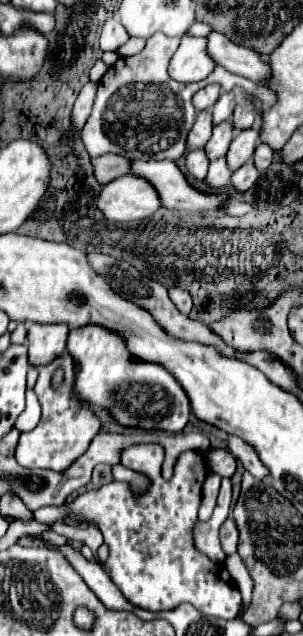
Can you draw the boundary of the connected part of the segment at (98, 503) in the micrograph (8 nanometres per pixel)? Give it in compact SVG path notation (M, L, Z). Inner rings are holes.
M133 445L123 451L121 463L133 471L143 473L149 477L149 489L143 493L135 493L129 483L113 481L109 485L103 485L97 491L87 491L79 495L73 503L65 507L43 507L33 511L33 517L41 523L51 523L65 515L65 511L75 511L79 515L85 515L89 521L93 521L109 545L109 559L105 561L109 575L113 583L121 589L121 593L131 601L133 605L147 609L147 611L171 611L179 607L181 603L191 603L197 611L201 611L207 617L221 617L221 619L235 619L241 607L241 597L235 581L231 581L231 575L227 573L225 565L213 563L209 557L199 553L191 539L191 529L197 521L197 509L201 503L201 487L207 477L207 465L205 457L197 451L185 451L179 455L175 467L173 467L173 479L165 481L161 477L161 463L163 463L163 449L159 445Z

